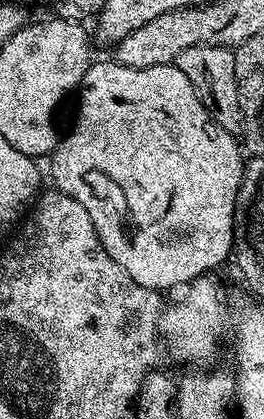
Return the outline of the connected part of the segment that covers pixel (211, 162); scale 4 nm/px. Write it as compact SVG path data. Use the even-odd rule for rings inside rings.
M110 61L110 63L90 62L87 73L83 77L77 99L77 120L69 131L69 136L58 142L57 148L52 153L53 183L56 190L67 193L67 197L75 197L83 209L87 209L87 217L91 219L91 225L111 261L119 265L139 285L143 285L149 291L168 293L181 283L189 283L198 276L212 272L212 267L217 267L225 258L230 258L233 249L233 228L239 215L239 196L243 191L243 184L247 174L245 168L246 156L243 154L242 144L238 136L232 131L223 129L215 122L209 111L199 101L191 81L183 77L183 73L173 63L164 63L143 69L133 69L122 63Z

